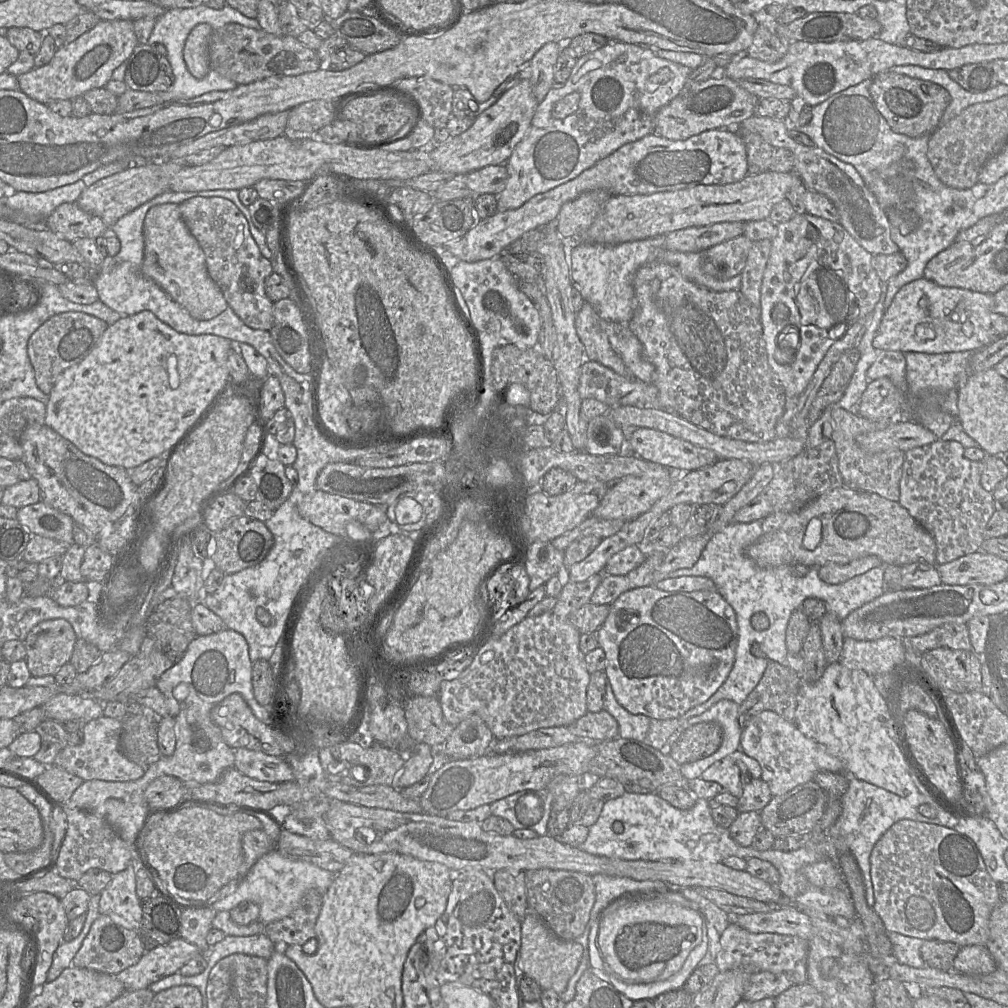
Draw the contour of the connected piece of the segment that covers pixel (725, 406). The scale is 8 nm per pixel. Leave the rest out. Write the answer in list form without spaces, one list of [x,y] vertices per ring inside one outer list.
[[[649,262],[641,266],[636,271],[632,283],[635,311],[632,319],[628,322],[628,328],[639,339],[643,347],[644,356],[655,367],[652,384],[658,389],[659,409],[673,412],[682,419],[718,436],[752,443],[769,442],[778,438],[776,426],[785,410],[786,395],[780,381],[768,363],[760,320],[760,309],[752,305],[740,290],[711,291],[686,279],[676,267],[666,263]]]

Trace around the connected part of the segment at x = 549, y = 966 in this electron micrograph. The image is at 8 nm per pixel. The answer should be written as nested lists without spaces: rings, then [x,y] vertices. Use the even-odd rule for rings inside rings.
[[[528,911],[521,921],[521,969],[542,990],[553,990],[559,996],[565,991],[569,979],[576,972],[583,955],[583,947],[577,942],[558,939],[533,911]]]

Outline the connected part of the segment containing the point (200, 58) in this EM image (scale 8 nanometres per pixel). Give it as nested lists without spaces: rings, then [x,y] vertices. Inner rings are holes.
[[[207,23],[197,24],[185,41],[183,58],[188,71],[197,79],[204,78],[210,71],[209,40],[213,31]]]

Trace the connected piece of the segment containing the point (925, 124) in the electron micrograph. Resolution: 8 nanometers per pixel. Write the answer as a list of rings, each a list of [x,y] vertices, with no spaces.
[[[892,71],[875,75],[869,92],[890,128],[911,138],[931,135],[939,128],[941,117],[951,101],[949,92],[942,86]]]

